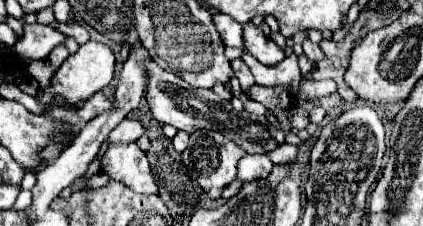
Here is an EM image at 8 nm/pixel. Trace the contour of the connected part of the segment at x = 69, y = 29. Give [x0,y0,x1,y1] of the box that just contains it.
[54,22,90,46]

